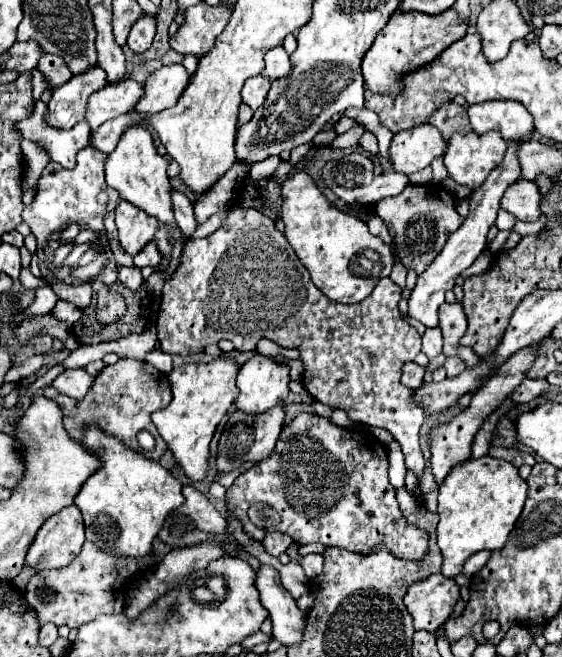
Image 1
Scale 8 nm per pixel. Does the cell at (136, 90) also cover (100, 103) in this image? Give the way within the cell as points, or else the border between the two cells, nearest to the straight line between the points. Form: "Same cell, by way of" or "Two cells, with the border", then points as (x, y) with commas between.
Same cell, by way of (109, 103)

